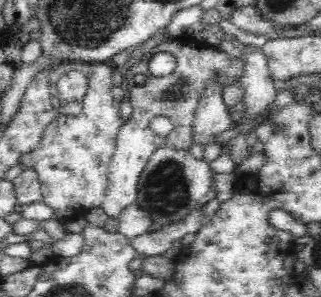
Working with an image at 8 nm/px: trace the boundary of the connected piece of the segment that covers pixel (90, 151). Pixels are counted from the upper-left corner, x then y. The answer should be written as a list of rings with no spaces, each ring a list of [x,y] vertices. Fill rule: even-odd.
[[[66,60],[57,62],[48,72],[50,100],[57,110],[54,120],[48,124],[40,148],[24,155],[19,163],[31,166],[41,184],[41,200],[54,211],[55,219],[64,224],[80,217],[86,217],[91,208],[98,208],[104,202],[110,161],[115,153],[118,131],[124,120],[120,116],[120,103],[112,97],[112,74],[116,67],[111,63],[88,63]],[[79,70],[89,80],[84,95],[82,112],[68,116],[59,112],[60,97],[57,82],[62,73]]]

